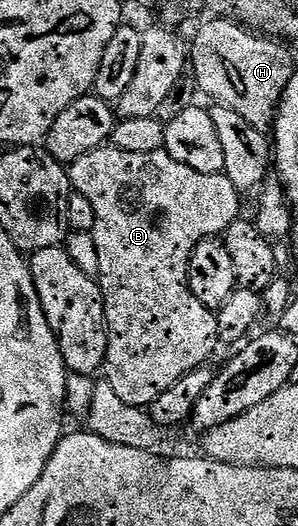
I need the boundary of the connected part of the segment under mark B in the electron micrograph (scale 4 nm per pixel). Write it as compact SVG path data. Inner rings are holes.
M111 145L98 147L96 150L78 157L67 168L68 178L72 180L73 192L79 193L94 205L94 229L91 231L94 237L94 245L98 245L98 282L100 292L104 298L104 321L108 325L108 352L104 358L102 368L103 378L126 401L128 405L135 407L151 408L153 401L162 397L170 385L178 382L183 375L190 373L196 367L209 362L208 354L212 351L212 342L216 343L217 316L188 287L188 262L194 253L194 249L201 241L209 237L223 236L224 230L231 225L233 219L241 214L241 192L228 180L227 175L211 175L210 173L198 173L198 169L190 169L190 165L182 165L182 161L174 161L168 152L161 149L150 153L126 153L122 149Z

